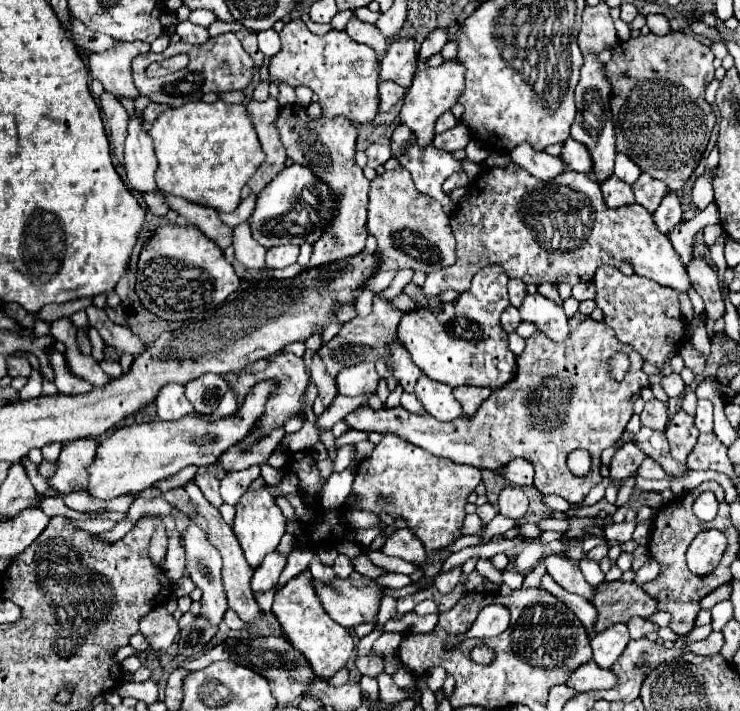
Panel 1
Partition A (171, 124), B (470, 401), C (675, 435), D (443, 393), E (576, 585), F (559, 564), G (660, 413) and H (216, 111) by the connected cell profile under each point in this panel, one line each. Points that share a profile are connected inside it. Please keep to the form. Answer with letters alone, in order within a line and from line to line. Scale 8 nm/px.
A H
B
C
D
E F
G

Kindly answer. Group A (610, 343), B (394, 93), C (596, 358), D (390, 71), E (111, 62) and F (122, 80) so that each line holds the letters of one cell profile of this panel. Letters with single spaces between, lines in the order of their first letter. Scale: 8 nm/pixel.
A C
B
D
E F

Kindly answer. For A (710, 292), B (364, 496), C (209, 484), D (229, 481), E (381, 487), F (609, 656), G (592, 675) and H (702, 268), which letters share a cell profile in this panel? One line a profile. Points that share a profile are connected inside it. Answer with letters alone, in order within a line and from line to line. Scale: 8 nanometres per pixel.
A H
B E
C
D
F
G

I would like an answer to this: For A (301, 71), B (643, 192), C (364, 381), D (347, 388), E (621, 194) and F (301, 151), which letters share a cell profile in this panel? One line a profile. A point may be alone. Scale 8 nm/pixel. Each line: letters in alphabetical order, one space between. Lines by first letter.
A
B
C D
E
F

